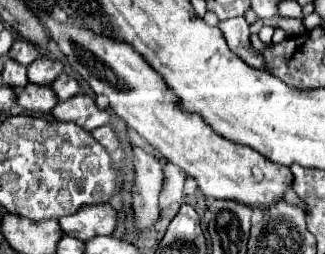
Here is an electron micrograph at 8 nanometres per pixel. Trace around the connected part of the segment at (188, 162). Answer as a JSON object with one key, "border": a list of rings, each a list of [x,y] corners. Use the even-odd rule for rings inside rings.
{"border":[[[44,16],[44,24],[58,48],[66,54],[70,66],[90,88],[96,94],[104,94],[110,100],[110,108],[124,118],[130,128],[154,144],[166,160],[190,174],[204,196],[238,200],[252,208],[262,204],[268,208],[284,196],[284,190],[292,184],[292,172],[286,166],[278,166],[260,152],[218,136],[202,116],[180,110],[178,96],[142,56],[136,56],[130,44],[118,44],[116,40],[106,40],[106,36],[94,36],[94,32],[86,30],[66,30],[66,26],[58,24],[52,16]]]}

